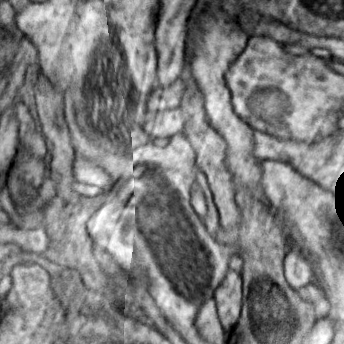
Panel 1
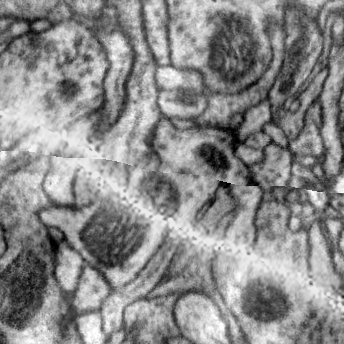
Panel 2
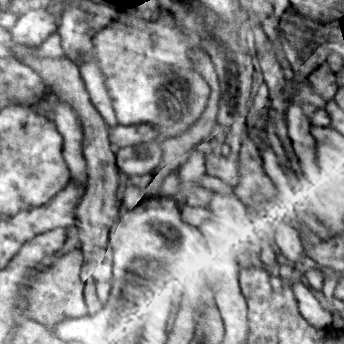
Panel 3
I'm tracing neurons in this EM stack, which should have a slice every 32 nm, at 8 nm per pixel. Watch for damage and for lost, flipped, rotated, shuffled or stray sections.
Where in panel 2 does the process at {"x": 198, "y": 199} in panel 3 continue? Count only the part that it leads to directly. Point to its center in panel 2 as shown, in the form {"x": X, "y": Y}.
{"x": 259, "y": 140}

